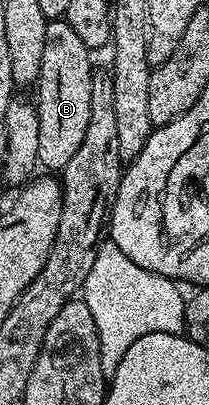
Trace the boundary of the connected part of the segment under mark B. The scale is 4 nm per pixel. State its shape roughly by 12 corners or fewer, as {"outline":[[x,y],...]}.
{"outline":[[48,21],[37,156],[62,172],[89,124],[92,51]]}

